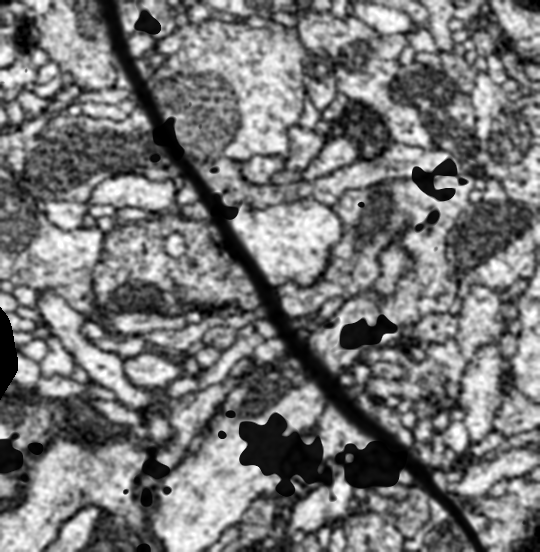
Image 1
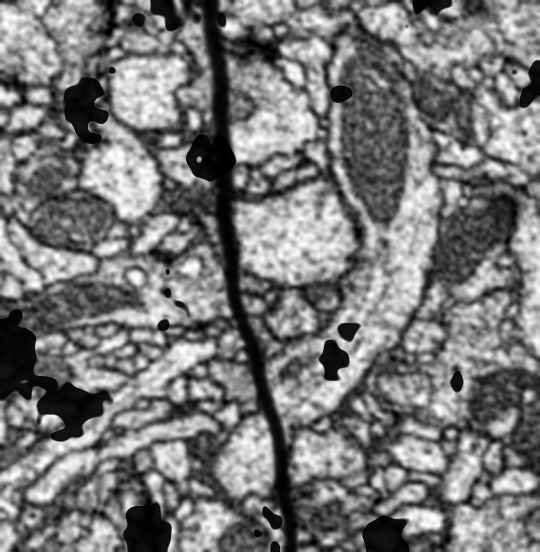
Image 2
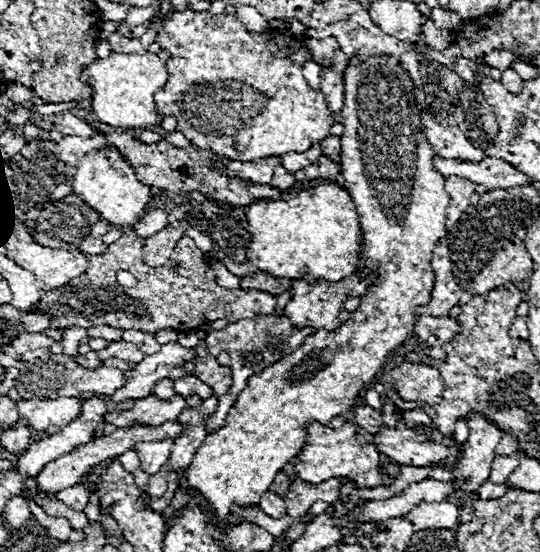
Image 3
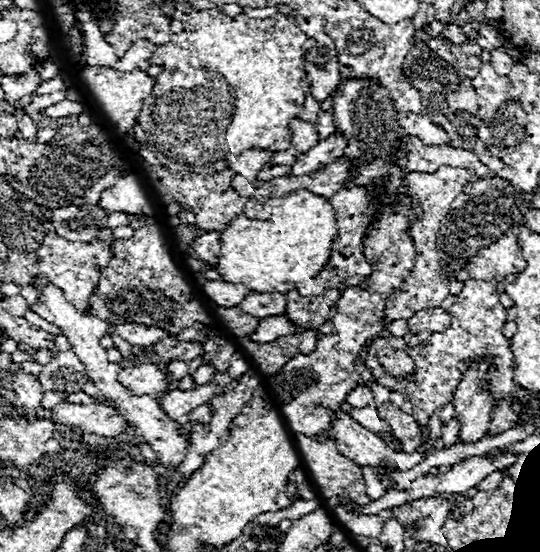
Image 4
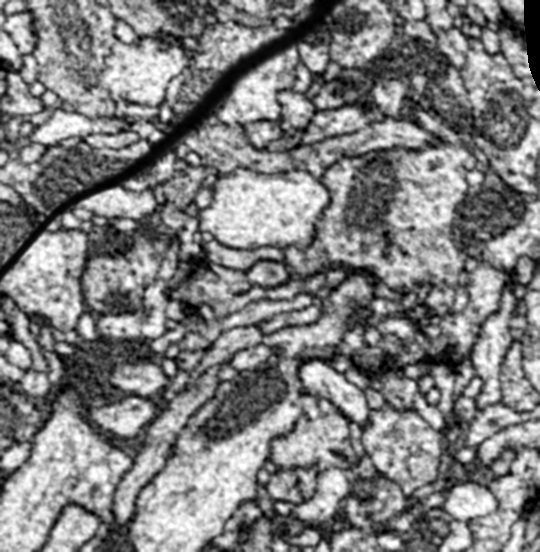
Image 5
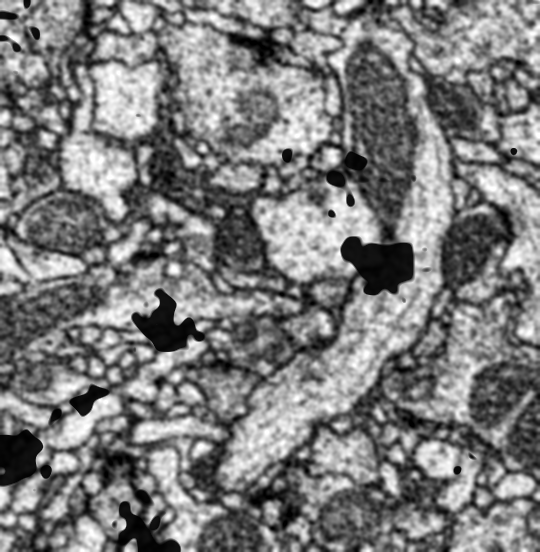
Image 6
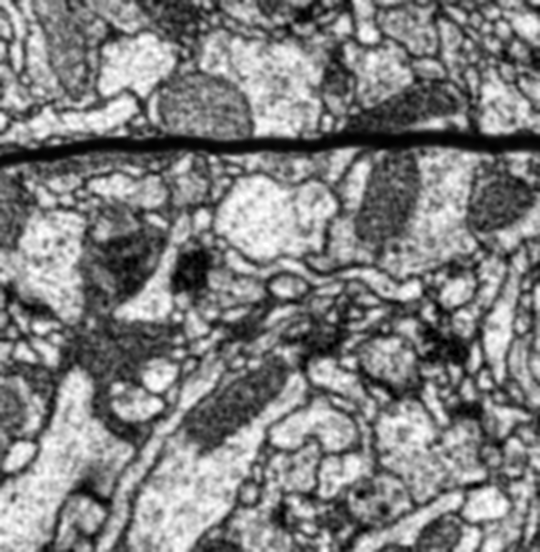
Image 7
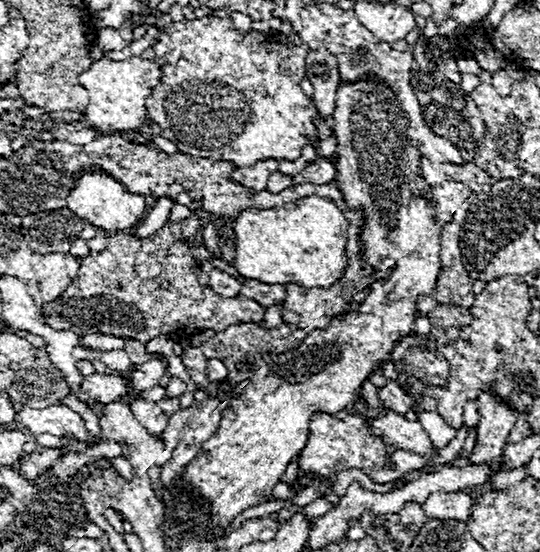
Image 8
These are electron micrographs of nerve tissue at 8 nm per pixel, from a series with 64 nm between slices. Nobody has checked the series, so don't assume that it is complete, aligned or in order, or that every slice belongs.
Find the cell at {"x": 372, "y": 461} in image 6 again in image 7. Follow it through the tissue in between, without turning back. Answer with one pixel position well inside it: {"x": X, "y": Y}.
{"x": 336, "y": 430}

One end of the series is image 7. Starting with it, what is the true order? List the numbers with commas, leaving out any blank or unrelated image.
7, 5, 1, 4, 8, 3, 2, 6

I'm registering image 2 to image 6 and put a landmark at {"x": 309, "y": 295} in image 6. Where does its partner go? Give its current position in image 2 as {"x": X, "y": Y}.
{"x": 292, "y": 297}

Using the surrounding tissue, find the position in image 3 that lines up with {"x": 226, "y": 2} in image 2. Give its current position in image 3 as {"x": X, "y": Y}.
{"x": 248, "y": 0}

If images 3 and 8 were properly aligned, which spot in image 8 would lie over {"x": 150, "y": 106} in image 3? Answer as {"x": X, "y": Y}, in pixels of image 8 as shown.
{"x": 141, "y": 114}

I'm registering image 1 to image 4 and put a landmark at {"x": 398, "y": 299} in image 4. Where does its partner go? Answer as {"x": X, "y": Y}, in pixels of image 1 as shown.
{"x": 400, "y": 311}

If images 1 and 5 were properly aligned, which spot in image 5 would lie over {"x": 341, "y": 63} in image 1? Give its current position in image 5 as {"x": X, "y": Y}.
{"x": 335, "y": 31}

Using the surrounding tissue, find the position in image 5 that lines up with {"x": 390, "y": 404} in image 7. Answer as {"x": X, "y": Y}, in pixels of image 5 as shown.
{"x": 380, "y": 402}

